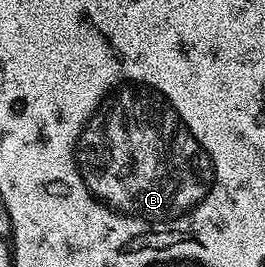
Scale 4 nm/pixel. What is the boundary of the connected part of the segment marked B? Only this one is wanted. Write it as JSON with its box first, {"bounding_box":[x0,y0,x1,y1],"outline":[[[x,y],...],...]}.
{"bounding_box":[72,76,220,228],"outline":[[[116,76],[100,92],[100,100],[88,108],[88,116],[80,120],[76,136],[72,136],[72,172],[76,172],[80,188],[88,192],[88,200],[96,208],[104,208],[108,216],[120,216],[120,220],[148,224],[148,228],[168,228],[168,224],[180,224],[180,220],[196,220],[196,212],[220,188],[220,168],[216,168],[216,156],[208,152],[208,144],[192,132],[192,124],[176,108],[176,100],[160,84],[140,80],[140,76]]]}

